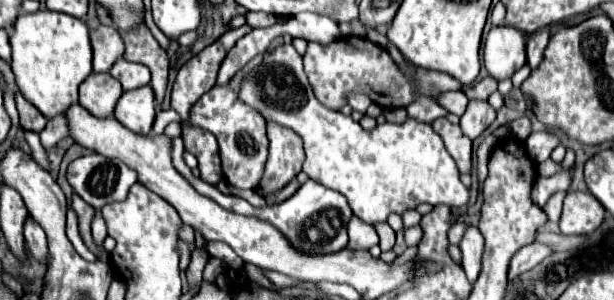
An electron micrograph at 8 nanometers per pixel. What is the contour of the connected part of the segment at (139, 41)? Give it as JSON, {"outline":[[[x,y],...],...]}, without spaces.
{"outline":[[[143,21],[143,29],[135,29],[135,33],[123,33],[123,31],[119,31],[119,33],[121,33],[123,43],[125,43],[123,59],[149,67],[149,71],[151,71],[151,83],[149,85],[153,87],[155,99],[157,99],[156,111],[162,111],[159,105],[161,105],[163,95],[165,95],[167,71],[169,71],[167,53],[161,49],[157,39],[151,35],[145,21]]]}

